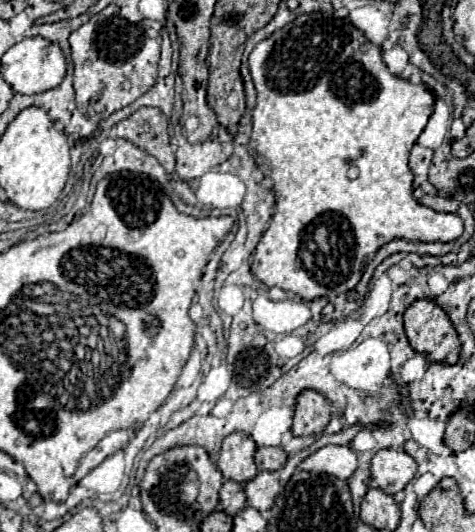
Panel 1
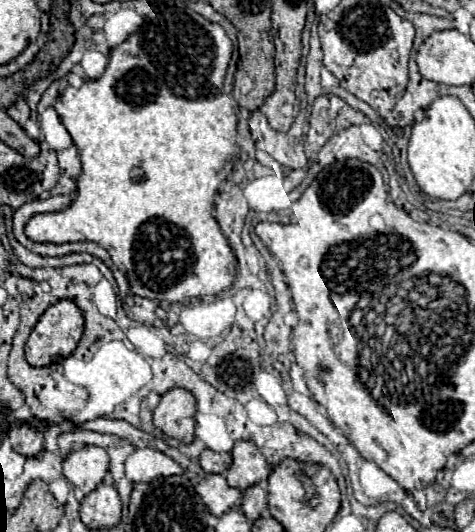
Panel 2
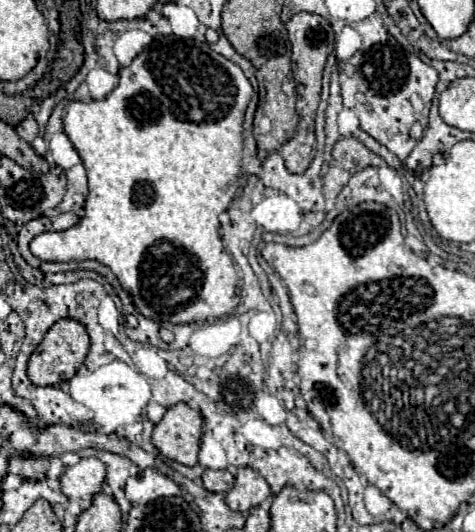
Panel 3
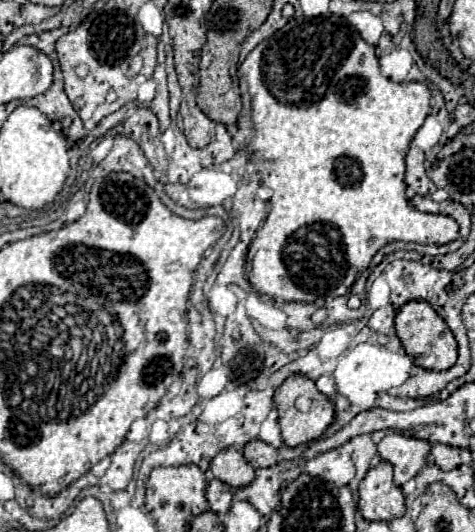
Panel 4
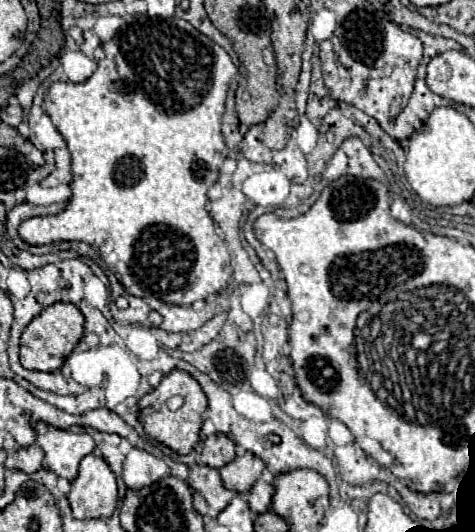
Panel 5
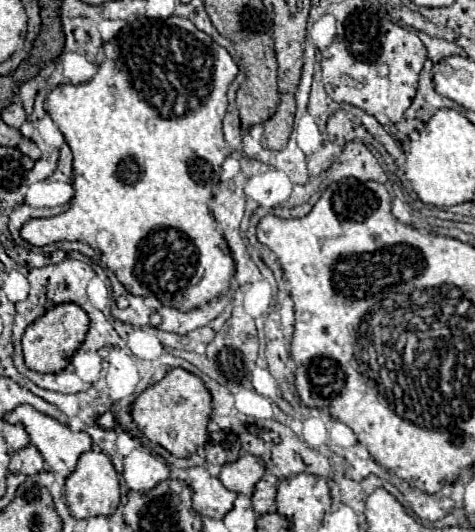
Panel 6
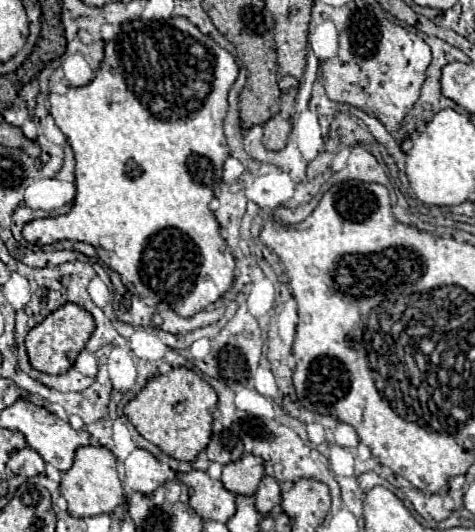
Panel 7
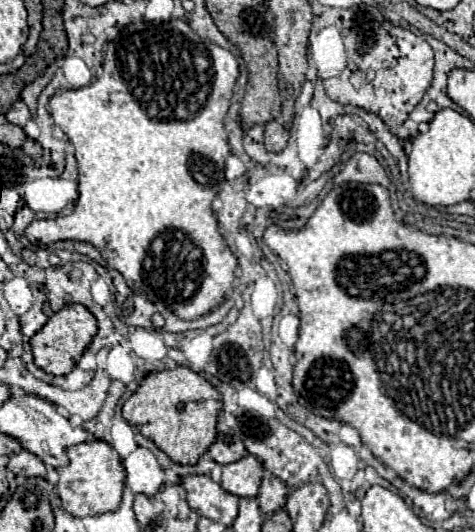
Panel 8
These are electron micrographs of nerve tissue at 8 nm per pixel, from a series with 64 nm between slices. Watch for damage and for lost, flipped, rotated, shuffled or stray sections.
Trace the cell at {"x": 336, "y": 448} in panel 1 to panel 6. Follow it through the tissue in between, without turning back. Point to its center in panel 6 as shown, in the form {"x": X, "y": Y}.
{"x": 142, "y": 471}

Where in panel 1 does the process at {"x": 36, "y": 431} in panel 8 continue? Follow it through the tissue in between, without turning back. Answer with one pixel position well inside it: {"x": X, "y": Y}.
{"x": 392, "y": 470}

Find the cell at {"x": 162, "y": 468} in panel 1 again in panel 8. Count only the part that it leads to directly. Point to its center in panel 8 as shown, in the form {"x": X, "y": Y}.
{"x": 307, "y": 506}

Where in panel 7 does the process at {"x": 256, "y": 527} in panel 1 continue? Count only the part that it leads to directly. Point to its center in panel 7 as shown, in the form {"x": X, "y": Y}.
{"x": 244, "y": 525}

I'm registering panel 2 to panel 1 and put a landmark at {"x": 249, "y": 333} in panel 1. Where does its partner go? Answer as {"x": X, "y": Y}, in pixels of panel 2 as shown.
{"x": 235, "y": 337}

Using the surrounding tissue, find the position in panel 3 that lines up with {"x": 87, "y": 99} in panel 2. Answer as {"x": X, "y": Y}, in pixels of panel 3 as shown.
{"x": 94, "y": 117}

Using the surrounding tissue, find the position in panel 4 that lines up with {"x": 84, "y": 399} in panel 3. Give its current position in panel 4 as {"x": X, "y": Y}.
{"x": 400, "y": 380}

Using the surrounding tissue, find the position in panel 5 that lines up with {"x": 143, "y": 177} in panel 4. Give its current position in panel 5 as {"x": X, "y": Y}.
{"x": 331, "y": 177}

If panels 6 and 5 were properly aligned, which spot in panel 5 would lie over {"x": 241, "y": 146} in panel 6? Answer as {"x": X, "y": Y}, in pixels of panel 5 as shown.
{"x": 241, "y": 146}

